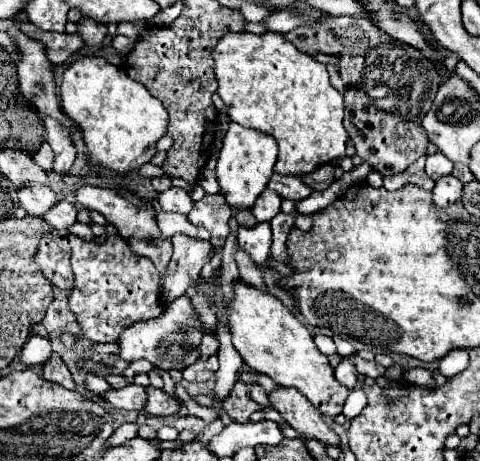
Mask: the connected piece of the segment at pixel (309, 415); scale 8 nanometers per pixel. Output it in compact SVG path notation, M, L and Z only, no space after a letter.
M279 387L269 395L273 407L281 413L281 417L305 439L317 439L323 445L341 445L341 437L321 419L321 413L311 407L311 403L293 389Z

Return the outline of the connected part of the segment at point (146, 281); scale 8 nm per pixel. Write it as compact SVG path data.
M69 235L71 267L75 285L69 295L69 307L77 315L83 335L93 343L115 343L119 333L139 321L161 315L159 273L151 259L135 255L119 235L107 237L103 245L89 243L77 235Z

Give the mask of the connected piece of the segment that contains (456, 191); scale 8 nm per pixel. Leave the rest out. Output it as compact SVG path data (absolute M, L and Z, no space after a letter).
M445 175L443 179L435 181L433 187L433 201L437 207L447 207L455 201L459 201L463 195L463 183L455 179L453 175Z

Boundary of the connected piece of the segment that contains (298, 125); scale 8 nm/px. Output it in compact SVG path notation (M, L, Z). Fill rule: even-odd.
M271 31L261 37L253 33L227 33L217 43L213 61L213 73L219 83L217 93L223 99L231 121L275 137L279 145L275 173L301 177L315 171L319 165L345 157L349 135L343 127L343 95L329 83L329 73L323 63L297 51L289 41L283 39L283 35Z

